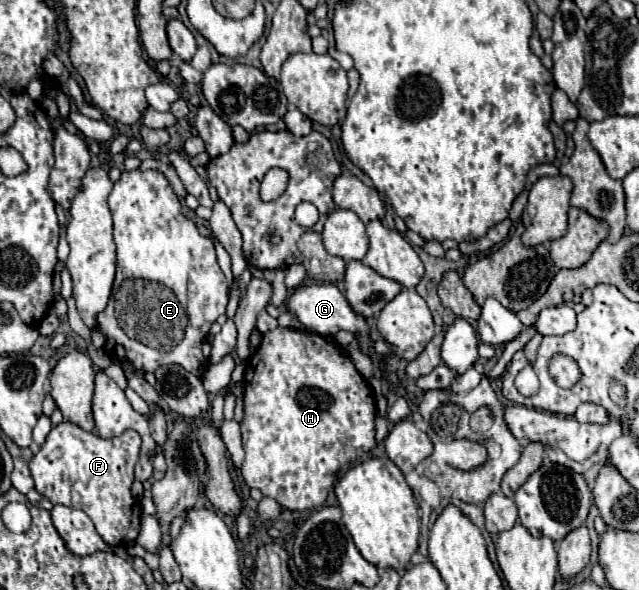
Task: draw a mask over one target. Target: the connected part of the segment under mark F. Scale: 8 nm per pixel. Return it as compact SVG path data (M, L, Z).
M62 421L46 437L46 443L40 447L40 451L32 457L32 477L36 481L36 491L48 497L54 505L62 503L68 507L80 507L96 525L98 535L110 545L110 547L122 547L132 543L138 537L140 531L140 503L132 497L130 487L134 481L134 465L138 461L140 453L140 435L136 431L126 431L114 439L104 439L100 435L94 435L90 431L80 429L78 425L72 425L70 421Z

